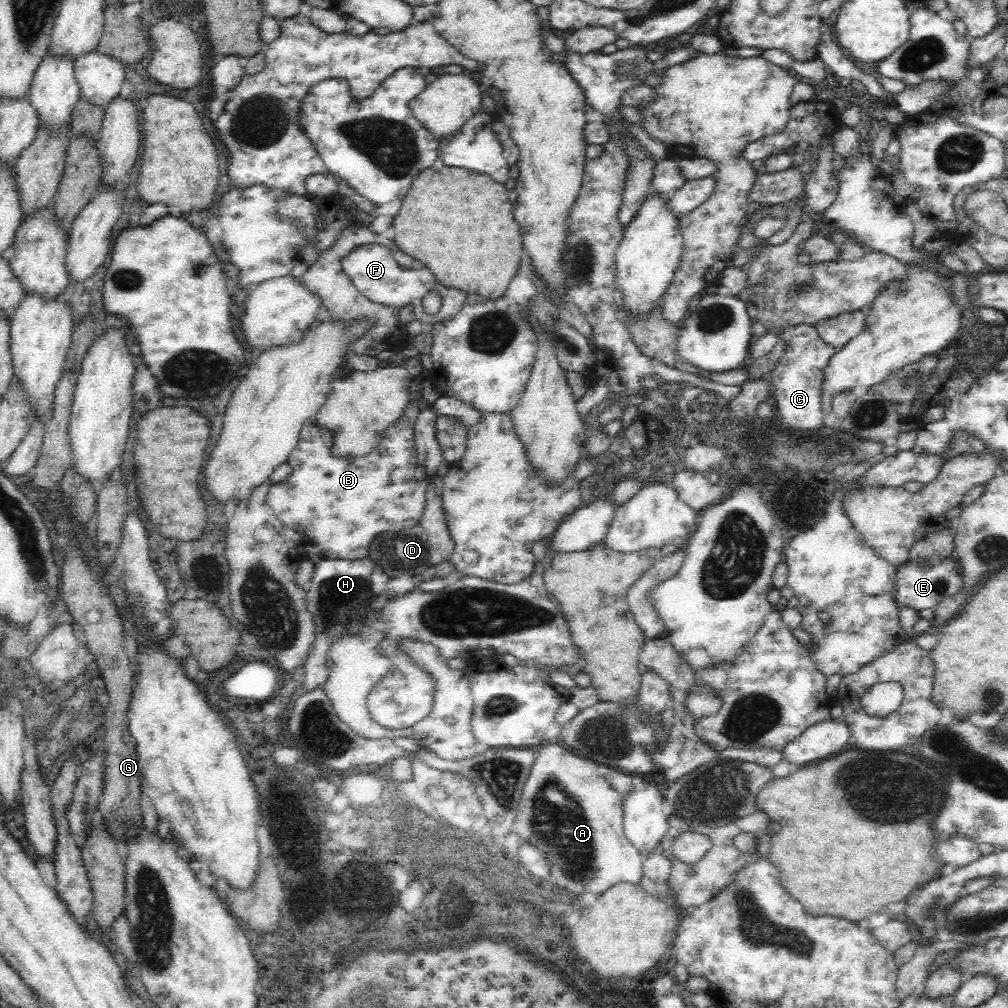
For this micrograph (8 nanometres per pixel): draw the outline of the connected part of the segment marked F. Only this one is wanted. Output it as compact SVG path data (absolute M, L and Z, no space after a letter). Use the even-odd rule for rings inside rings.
M377 244L364 245L347 254L339 266L352 279L354 286L360 295L366 297L375 305L382 305L399 311L404 306L412 306L414 319L419 321L422 330L428 332L431 326L436 323L445 323L453 319L459 310L462 310L466 297L469 295L463 290L448 288L440 284L434 275L424 266L417 264L414 269L406 270L402 268L392 256L392 251ZM430 290L435 290L442 297L442 308L436 316L426 315L422 307L422 299Z

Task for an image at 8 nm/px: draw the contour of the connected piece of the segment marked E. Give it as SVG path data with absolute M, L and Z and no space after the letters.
M950 555L948 559L936 561L933 565L925 567L918 567L912 561L900 565L897 567L895 582L897 582L895 597L899 606L909 606L921 611L928 608L934 609L945 598L954 596L962 586L962 573L960 573L958 561Z

